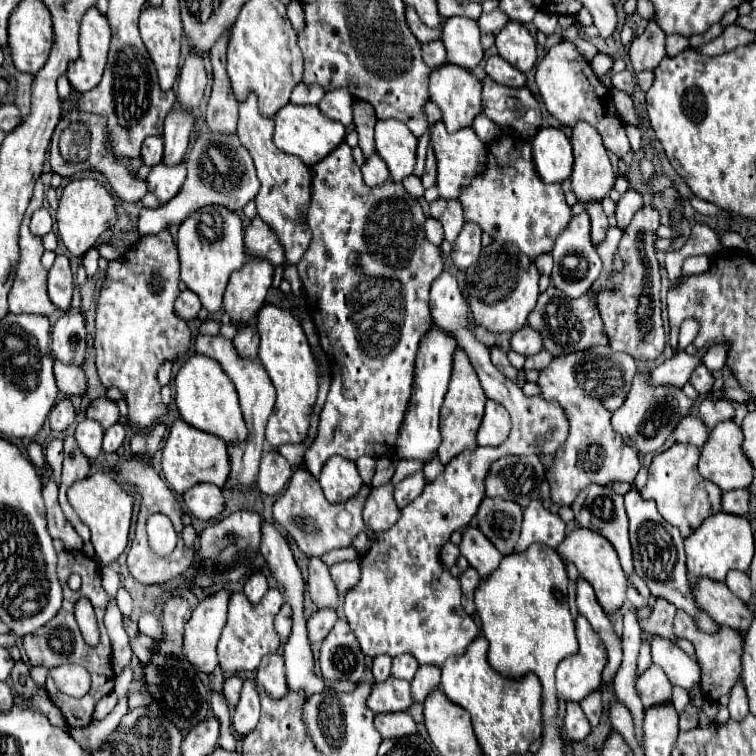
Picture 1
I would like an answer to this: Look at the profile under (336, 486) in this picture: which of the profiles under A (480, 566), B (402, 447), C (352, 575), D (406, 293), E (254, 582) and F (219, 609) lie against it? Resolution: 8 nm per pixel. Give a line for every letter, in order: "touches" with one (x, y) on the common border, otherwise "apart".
A: apart
B: apart
C: apart
D: touches (334, 455)
E: apart
F: apart

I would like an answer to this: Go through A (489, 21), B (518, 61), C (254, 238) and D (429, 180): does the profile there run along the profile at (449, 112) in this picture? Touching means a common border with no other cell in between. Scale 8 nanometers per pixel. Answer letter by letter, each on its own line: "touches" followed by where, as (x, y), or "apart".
A: apart
B: apart
C: apart
D: apart

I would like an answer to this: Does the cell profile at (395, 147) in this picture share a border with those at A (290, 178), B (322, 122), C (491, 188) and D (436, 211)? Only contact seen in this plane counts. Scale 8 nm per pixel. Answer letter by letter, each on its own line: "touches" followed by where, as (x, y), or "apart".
A: apart
B: apart
C: apart
D: apart

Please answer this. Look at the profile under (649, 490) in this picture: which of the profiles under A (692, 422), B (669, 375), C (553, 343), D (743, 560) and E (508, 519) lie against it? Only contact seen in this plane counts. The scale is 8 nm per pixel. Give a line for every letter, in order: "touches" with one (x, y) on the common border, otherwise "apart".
A: touches (688, 443)
B: apart
C: apart
D: touches (701, 524)
E: apart

